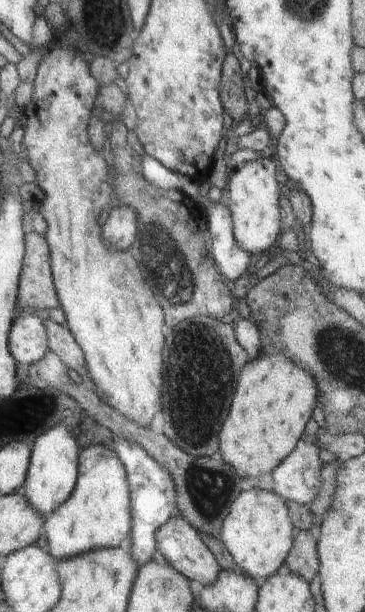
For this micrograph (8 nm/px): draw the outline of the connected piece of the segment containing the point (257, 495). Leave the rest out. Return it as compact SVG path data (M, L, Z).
M262 488L243 489L222 522L220 537L236 566L240 566L240 570L251 579L263 581L283 570L294 538L294 524L285 499Z

